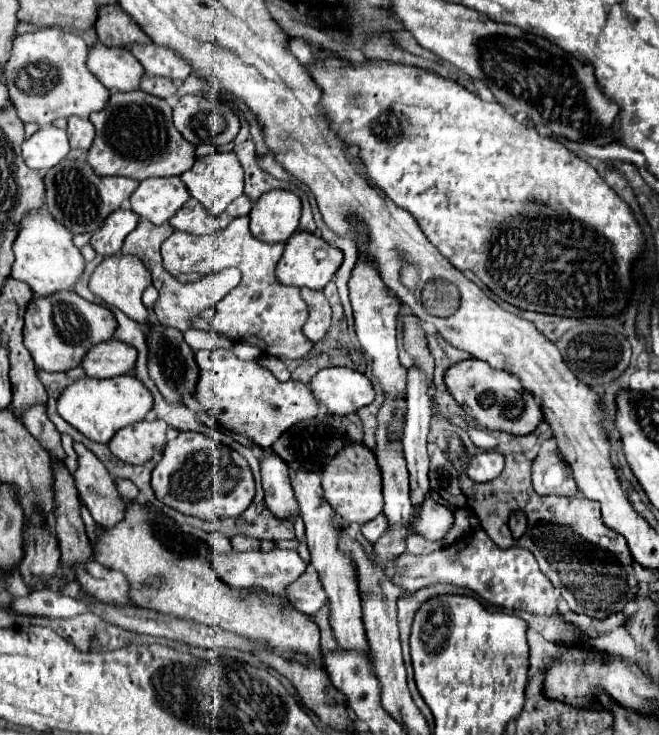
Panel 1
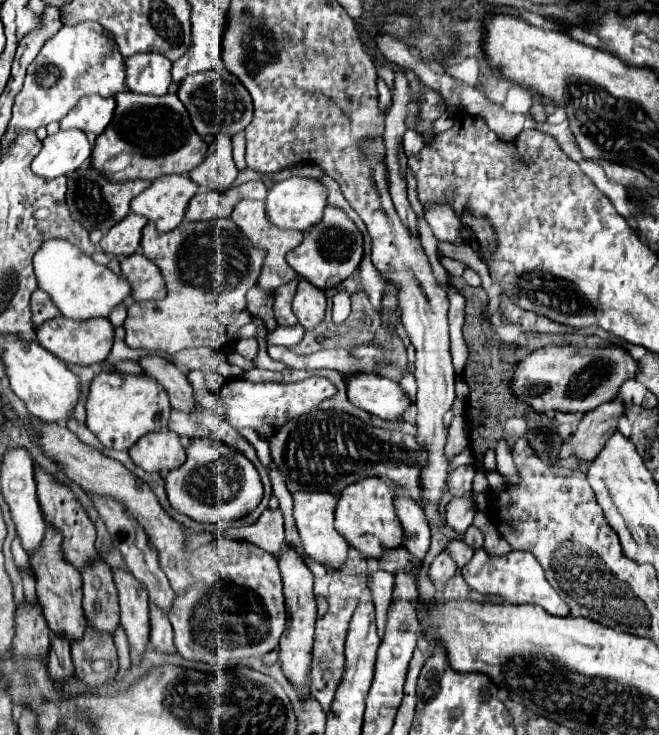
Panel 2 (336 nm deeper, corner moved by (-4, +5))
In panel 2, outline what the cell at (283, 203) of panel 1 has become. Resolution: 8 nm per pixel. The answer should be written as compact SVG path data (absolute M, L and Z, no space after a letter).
M288 178L282 182L276 182L266 196L266 216L272 224L284 230L300 230L314 226L320 222L322 212L326 206L326 188L312 178Z

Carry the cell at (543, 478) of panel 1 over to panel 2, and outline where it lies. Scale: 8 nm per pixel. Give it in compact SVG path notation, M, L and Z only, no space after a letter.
M620 398L598 406L596 410L586 412L576 432L568 440L568 444L574 450L574 456L582 462L594 460L600 448L612 436L612 432L616 432L616 422L622 412L624 412L624 402Z

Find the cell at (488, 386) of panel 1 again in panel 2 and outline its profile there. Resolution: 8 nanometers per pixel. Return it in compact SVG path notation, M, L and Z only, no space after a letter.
M544 346L530 352L524 360L514 366L514 378L510 382L510 392L520 402L534 408L538 414L548 412L588 412L604 402L616 398L618 388L636 376L636 360L624 348L590 350L572 346Z

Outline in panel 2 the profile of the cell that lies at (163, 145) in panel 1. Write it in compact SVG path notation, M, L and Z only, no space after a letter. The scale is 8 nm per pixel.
M124 90L114 96L116 100L116 112L112 118L112 124L96 138L94 152L92 152L92 166L112 182L126 182L126 180L156 180L164 174L184 174L196 168L206 154L208 144L196 134L196 130L190 124L188 112L178 98L178 94L164 94L164 96L148 96L148 94L136 94L130 90Z

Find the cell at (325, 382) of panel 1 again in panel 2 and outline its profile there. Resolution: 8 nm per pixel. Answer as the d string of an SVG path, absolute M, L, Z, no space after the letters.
M350 374L346 376L348 400L384 420L394 420L404 414L408 398L402 388L384 376L376 374Z

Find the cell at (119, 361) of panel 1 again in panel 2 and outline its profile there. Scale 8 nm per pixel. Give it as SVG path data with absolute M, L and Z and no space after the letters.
M146 356L140 358L138 364L148 376L152 376L158 384L164 386L164 390L170 394L172 408L192 410L196 406L196 400L192 398L192 386L186 374L180 368L176 368L170 360L160 356Z

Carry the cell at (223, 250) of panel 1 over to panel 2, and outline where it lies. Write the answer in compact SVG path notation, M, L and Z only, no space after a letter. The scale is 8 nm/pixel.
M240 200L236 206L234 206L234 212L232 212L232 220L234 224L250 238L250 242L264 250L266 252L266 258L264 258L264 264L262 264L262 270L260 270L260 276L256 280L256 286L268 294L274 294L276 288L292 282L292 280L298 280L300 276L288 266L286 262L286 254L290 250L294 250L300 242L302 242L302 232L284 232L280 228L276 228L274 224L270 224L270 220L266 218L266 212L264 212L264 200Z

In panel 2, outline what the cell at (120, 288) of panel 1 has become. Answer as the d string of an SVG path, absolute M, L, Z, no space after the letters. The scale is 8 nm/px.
M132 254L128 258L122 258L120 262L122 276L128 280L132 288L132 298L136 302L140 300L160 300L166 296L166 284L156 268L146 256Z

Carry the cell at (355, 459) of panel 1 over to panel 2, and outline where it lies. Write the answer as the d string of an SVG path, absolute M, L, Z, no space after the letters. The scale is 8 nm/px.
M362 478L346 486L340 492L336 504L336 530L346 538L350 546L356 546L366 558L380 558L386 548L396 548L402 544L402 526L392 506L392 490L384 484L382 478Z

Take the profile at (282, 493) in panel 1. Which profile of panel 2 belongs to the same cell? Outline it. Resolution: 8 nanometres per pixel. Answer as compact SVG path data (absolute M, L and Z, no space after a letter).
M284 544L280 556L278 556L278 568L284 582L284 596L286 596L286 608L288 608L288 624L286 632L280 638L280 666L288 680L298 686L300 690L306 688L310 662L312 662L312 640L314 640L314 622L316 622L316 600L314 600L314 576L308 570L304 558L290 546Z

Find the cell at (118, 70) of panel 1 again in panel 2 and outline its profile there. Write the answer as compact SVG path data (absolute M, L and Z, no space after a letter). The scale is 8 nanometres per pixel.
M134 54L124 60L126 84L132 92L162 96L172 82L172 62L162 54Z

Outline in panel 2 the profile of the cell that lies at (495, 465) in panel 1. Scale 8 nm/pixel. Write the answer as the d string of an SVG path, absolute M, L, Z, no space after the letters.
M458 466L448 476L448 486L452 496L466 496L472 492L472 480L474 480L476 468L474 466Z

